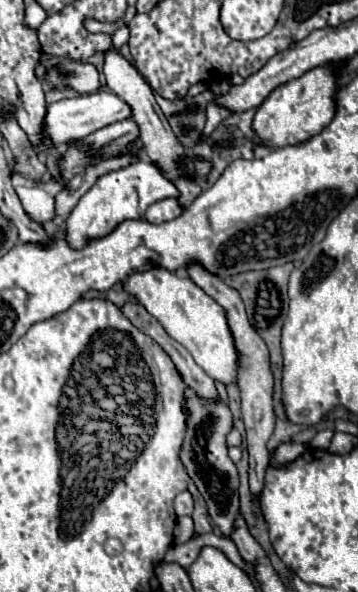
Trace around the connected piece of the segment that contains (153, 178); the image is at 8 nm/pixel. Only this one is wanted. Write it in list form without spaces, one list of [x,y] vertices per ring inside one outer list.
[[[137,160],[121,170],[113,170],[109,174],[103,174],[93,188],[81,196],[77,206],[67,218],[67,242],[73,248],[81,248],[87,244],[89,238],[101,238],[109,234],[119,222],[129,218],[143,218],[147,208],[159,200],[179,196],[179,190],[169,178],[165,178],[163,170],[153,164],[151,160]]]

